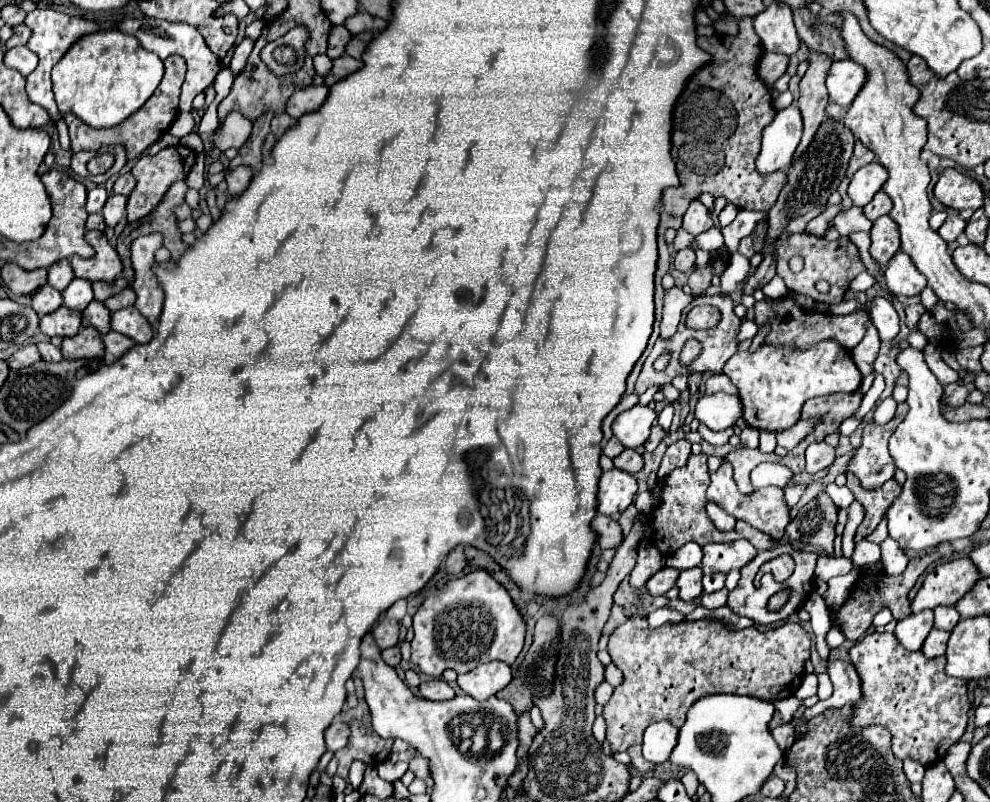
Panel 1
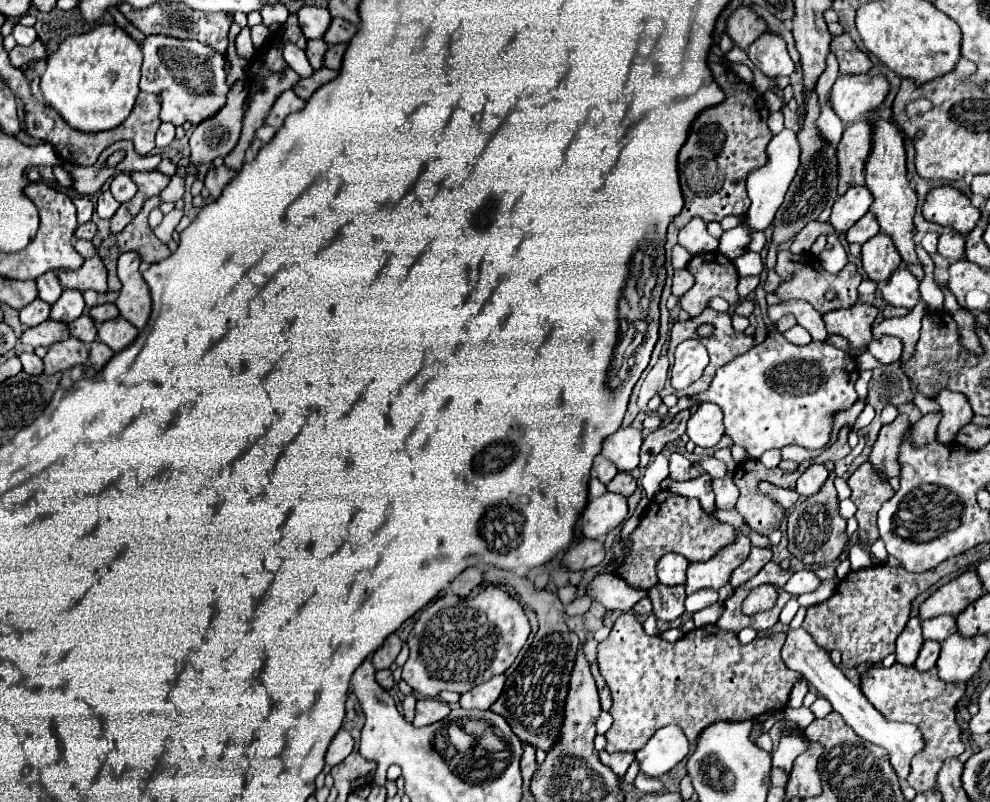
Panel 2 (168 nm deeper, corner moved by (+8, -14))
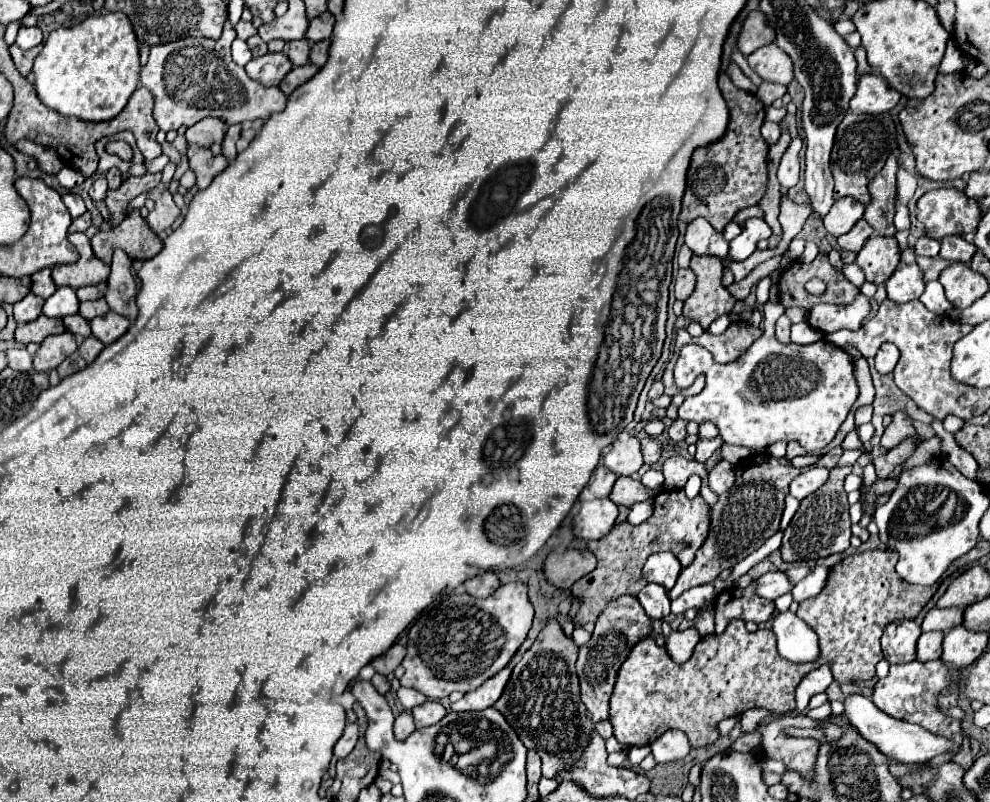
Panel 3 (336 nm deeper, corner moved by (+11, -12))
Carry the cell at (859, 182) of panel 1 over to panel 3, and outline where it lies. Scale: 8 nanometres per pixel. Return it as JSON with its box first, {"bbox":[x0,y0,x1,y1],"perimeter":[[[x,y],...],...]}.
{"bbox":[824,196,864,236],"perimeter":[[[846,196],[834,202],[832,210],[824,216],[824,226],[828,234],[842,236],[854,228],[854,224],[862,218],[862,214],[864,214],[864,206],[860,202],[854,202],[854,198]]]}

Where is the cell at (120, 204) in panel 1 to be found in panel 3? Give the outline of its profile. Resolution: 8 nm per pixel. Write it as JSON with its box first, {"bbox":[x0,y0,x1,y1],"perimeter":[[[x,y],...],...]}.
{"bbox":[90,174,108,200],"perimeter":[[[100,174],[100,176],[94,180],[92,188],[90,188],[90,198],[92,198],[92,200],[104,200],[106,190],[108,190],[108,186],[106,186],[106,176]]]}

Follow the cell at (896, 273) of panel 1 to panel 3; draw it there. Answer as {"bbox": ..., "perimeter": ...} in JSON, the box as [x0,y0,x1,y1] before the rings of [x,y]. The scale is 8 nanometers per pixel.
{"bbox":[884,264,924,304],"perimeter":[[[900,264],[884,286],[888,298],[896,304],[904,304],[914,298],[920,298],[920,294],[924,292],[922,270],[918,268],[918,264]]]}

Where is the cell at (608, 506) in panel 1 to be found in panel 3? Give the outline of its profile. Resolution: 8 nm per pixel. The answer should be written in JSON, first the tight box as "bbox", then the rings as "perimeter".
{"bbox":[572,498,618,540],"perimeter":[[[610,498],[584,500],[572,518],[572,534],[580,540],[600,540],[612,530],[616,516],[618,506]]]}

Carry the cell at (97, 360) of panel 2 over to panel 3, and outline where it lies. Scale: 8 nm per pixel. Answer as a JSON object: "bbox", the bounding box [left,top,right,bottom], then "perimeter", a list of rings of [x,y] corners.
{"bbox":[78,336,104,364],"perimeter":[[[88,336],[88,338],[78,346],[78,352],[80,352],[80,356],[90,364],[90,362],[100,354],[102,348],[104,348],[104,344],[102,344],[98,338]]]}

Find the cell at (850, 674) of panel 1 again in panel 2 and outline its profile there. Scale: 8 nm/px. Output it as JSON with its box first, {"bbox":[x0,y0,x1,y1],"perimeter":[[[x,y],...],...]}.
{"bbox":[781,628,923,782],"perimeter":[[[803,628],[799,630],[789,630],[787,634],[787,642],[781,650],[781,656],[783,656],[783,662],[791,668],[791,670],[797,670],[803,674],[803,678],[817,688],[817,692],[827,698],[833,706],[835,712],[839,712],[845,722],[867,742],[873,742],[877,746],[883,746],[887,752],[889,752],[889,760],[899,776],[901,782],[907,782],[907,776],[911,772],[911,758],[923,748],[923,738],[921,738],[921,732],[917,726],[913,724],[903,724],[903,722],[889,722],[885,720],[875,708],[873,704],[863,696],[863,692],[859,690],[859,686],[855,686],[829,658],[829,654],[817,646],[811,638],[811,634]]]}

